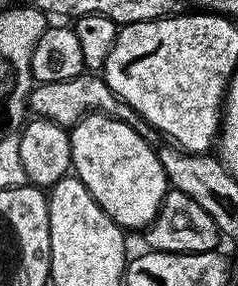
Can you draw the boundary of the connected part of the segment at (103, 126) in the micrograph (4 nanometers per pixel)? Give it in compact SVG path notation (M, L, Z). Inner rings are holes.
M100 113L86 115L75 124L69 140L76 178L83 181L91 197L120 227L145 229L156 223L171 188L154 144L139 137L131 125Z

